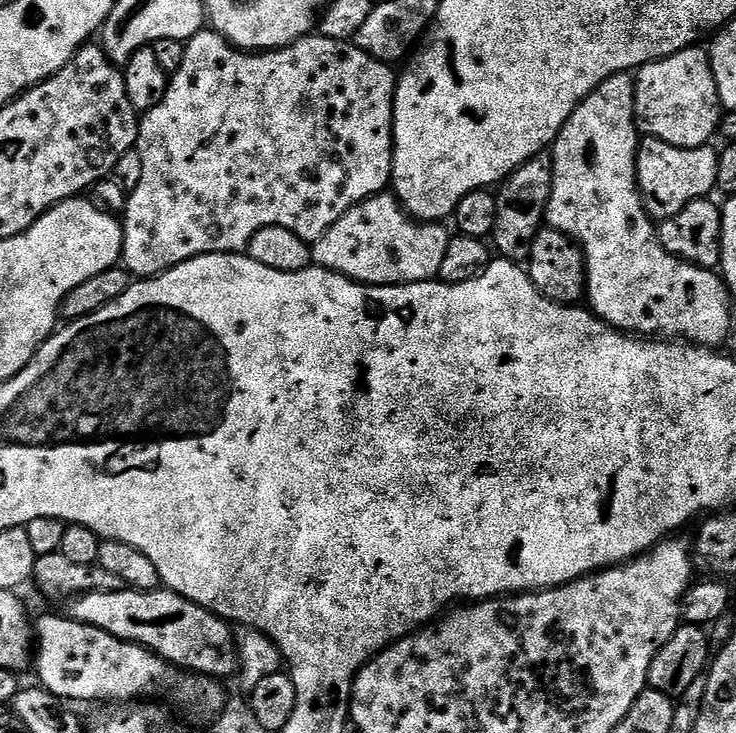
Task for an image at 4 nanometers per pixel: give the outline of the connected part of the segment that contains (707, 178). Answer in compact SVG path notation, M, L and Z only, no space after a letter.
M644 136L636 150L636 185L640 188L640 197L648 215L656 222L674 218L674 214L690 206L690 202L711 197L712 191L715 193L718 188L719 161L720 152L712 146L679 148L653 136Z

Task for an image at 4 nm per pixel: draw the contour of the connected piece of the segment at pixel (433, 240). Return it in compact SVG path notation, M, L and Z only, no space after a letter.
M385 190L378 196L372 196L361 204L356 204L326 234L319 236L311 245L312 264L318 268L328 268L348 280L358 284L421 284L437 279L442 270L442 258L446 255L446 246L450 232L440 222L414 220L396 199L391 191Z

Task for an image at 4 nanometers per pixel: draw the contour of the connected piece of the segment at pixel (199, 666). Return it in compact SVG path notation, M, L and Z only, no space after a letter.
M88 592L67 601L66 608L68 619L106 630L106 634L114 634L114 638L141 644L177 669L196 672L192 674L197 677L224 682L240 667L237 637L229 621L220 619L176 592Z

